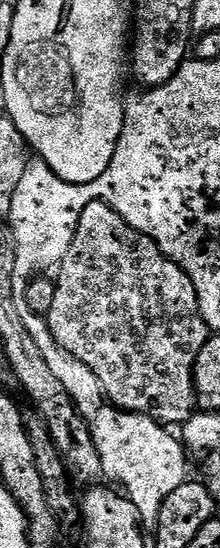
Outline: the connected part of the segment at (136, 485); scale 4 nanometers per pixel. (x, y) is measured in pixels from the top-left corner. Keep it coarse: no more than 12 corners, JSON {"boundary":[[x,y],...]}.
{"boundary":[[20,317],[92,431],[105,477],[141,521],[186,483],[186,448],[150,416],[122,412],[88,366]]}

